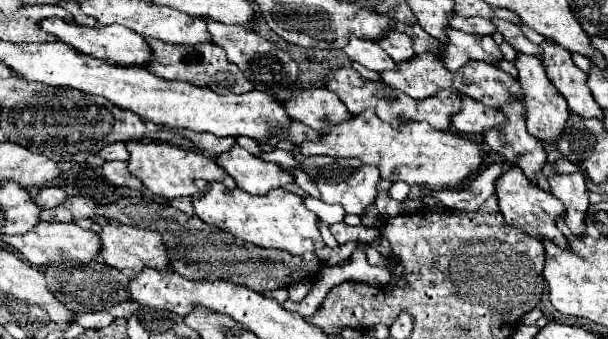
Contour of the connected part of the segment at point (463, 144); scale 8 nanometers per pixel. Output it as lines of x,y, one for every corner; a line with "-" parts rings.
365,110
363,114
341,122
335,126
335,130
321,136
319,140
303,142
301,152
303,156
329,154
333,158
357,158
363,164
375,166
385,180
403,180
407,184
419,186
425,184
425,188
431,190
453,190
467,178
479,174
481,166
485,164
485,154
475,140
453,134
451,130
435,130
427,122
405,122
401,130
393,130
391,124
379,120
373,110

